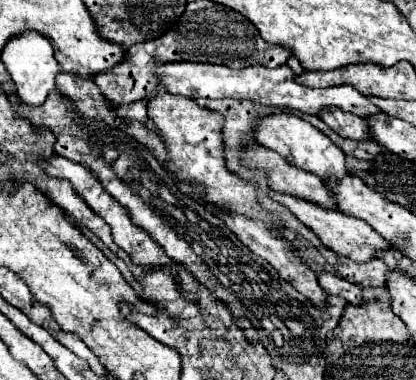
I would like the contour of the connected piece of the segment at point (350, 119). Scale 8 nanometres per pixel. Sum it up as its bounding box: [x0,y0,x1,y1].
[318,107,370,141]

